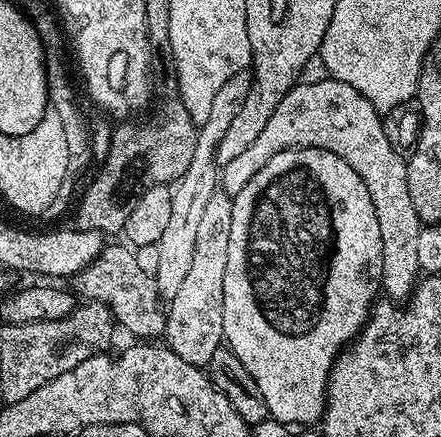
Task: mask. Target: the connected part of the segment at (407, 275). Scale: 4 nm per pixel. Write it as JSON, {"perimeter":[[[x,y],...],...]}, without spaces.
{"perimeter":[[[331,77],[323,78],[317,83],[307,83],[307,81],[297,83],[290,89],[290,93],[286,93],[286,97],[282,97],[282,101],[278,101],[278,109],[274,109],[270,121],[266,121],[261,135],[251,145],[246,145],[246,149],[242,149],[242,153],[238,153],[238,157],[223,164],[218,175],[219,190],[233,197],[242,193],[242,189],[246,189],[250,177],[254,177],[254,173],[258,173],[258,169],[262,169],[262,165],[266,165],[266,161],[270,161],[270,157],[283,151],[291,151],[294,147],[317,147],[342,157],[346,161],[346,165],[350,165],[350,169],[354,169],[354,173],[358,173],[358,177],[362,177],[362,181],[374,201],[374,213],[378,213],[378,230],[382,233],[380,286],[383,294],[388,294],[385,296],[392,301],[407,301],[412,298],[412,292],[415,291],[416,284],[422,275],[418,265],[418,233],[422,224],[414,209],[414,201],[410,201],[408,164],[405,156],[401,152],[395,151],[390,145],[390,141],[386,141],[384,120],[375,105],[366,101],[366,97],[362,97],[362,93],[358,93],[358,89]]]}

